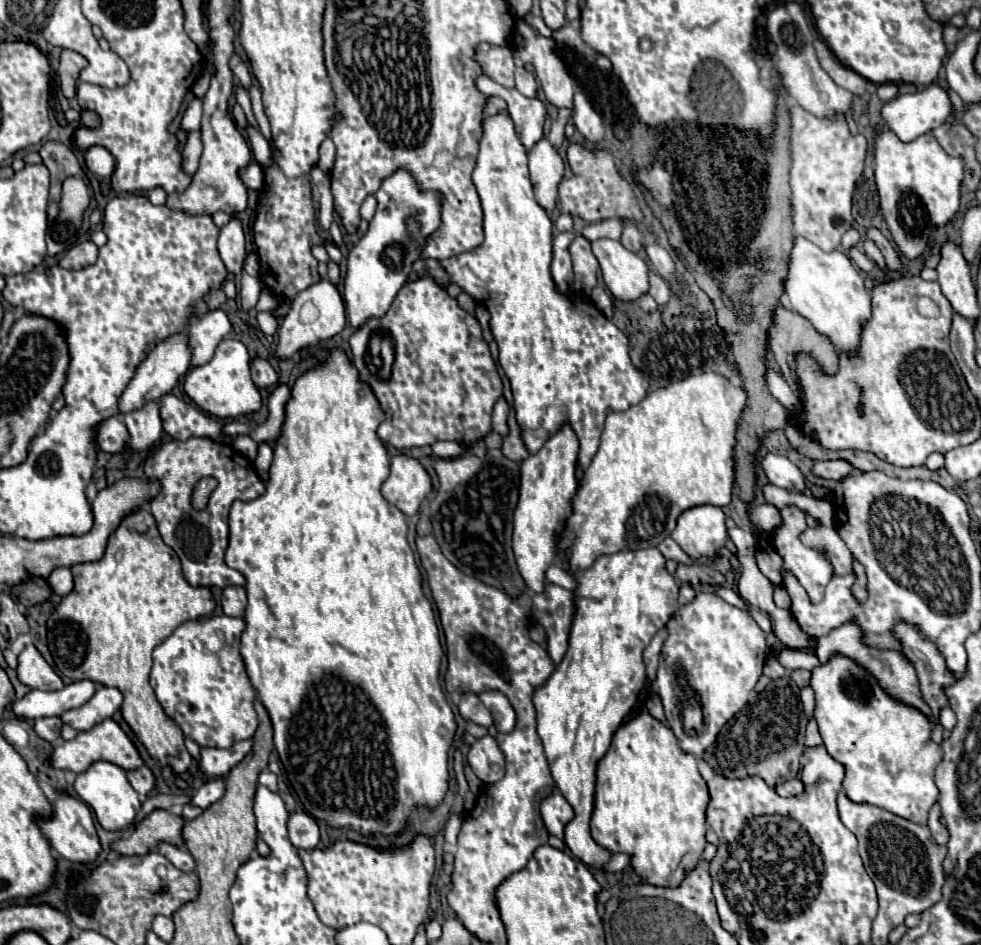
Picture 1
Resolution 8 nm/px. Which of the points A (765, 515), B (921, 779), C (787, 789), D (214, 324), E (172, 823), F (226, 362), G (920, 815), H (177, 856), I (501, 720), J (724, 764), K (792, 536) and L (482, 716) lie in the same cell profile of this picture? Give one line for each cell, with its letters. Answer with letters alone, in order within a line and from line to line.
A
B G
C
D
E
F
H
I
J
K
L

